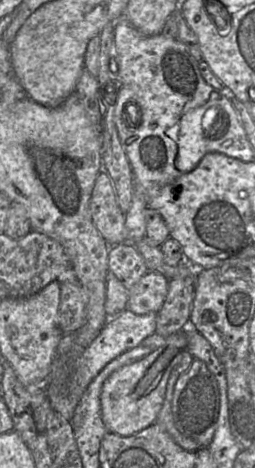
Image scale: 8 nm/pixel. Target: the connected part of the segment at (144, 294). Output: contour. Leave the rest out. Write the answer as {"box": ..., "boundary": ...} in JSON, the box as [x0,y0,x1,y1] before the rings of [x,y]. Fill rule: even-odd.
{"box":[127,270,169,315],"boundary":[[[148,270],[128,290],[127,309],[137,315],[157,314],[167,293],[169,280],[162,274]]]}

